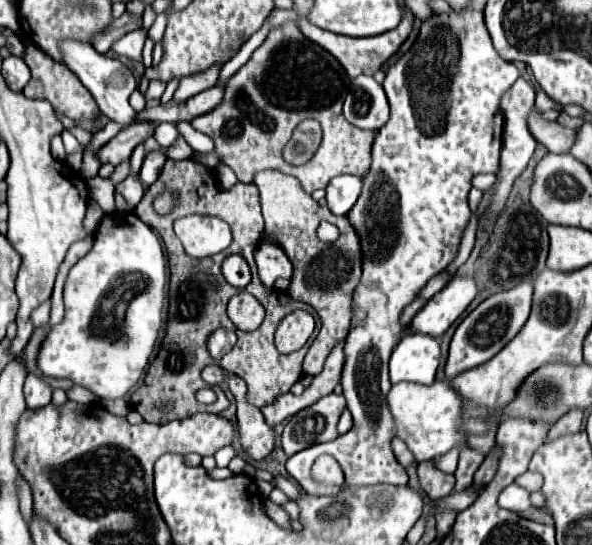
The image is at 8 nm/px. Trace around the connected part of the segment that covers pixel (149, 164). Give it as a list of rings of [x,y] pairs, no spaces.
[[[154,150],[154,152],[146,154],[144,164],[142,164],[142,170],[140,170],[140,180],[142,180],[144,184],[148,184],[148,186],[150,186],[152,182],[156,182],[158,174],[160,174],[160,170],[162,170],[162,166],[164,166],[164,162],[166,162],[166,154],[160,152],[160,150]]]

